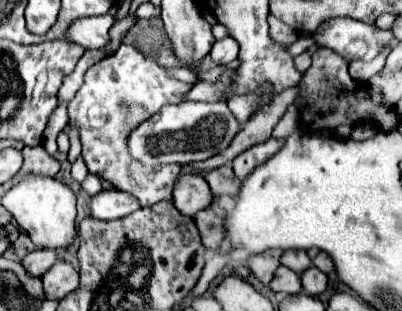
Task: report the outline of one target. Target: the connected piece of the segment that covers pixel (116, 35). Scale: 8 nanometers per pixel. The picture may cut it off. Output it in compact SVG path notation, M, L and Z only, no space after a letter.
M128 16L128 18L122 18L118 24L114 24L114 26L110 28L110 40L108 40L108 46L104 46L106 54L114 54L114 52L120 48L122 40L124 40L124 36L126 36L126 32L128 32L128 28L130 28L134 22L136 22L136 16Z

